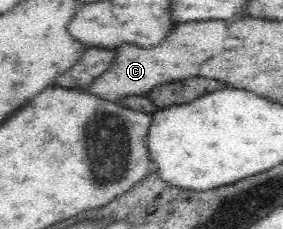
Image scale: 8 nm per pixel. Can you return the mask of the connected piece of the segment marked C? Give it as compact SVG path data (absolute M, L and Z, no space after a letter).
M221 20L199 21L199 24L177 24L171 34L155 48L137 48L137 46L121 46L115 52L115 62L107 72L103 72L93 84L89 84L89 92L105 98L109 102L118 102L123 96L145 96L157 84L183 80L199 74L199 66L221 50L233 50L239 46L239 40L231 38L227 32L227 24Z

